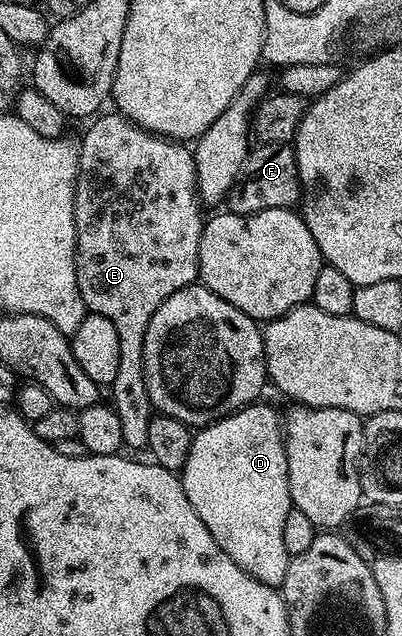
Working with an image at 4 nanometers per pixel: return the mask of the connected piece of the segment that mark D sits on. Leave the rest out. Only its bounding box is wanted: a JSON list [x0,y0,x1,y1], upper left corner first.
[179,402,294,588]

